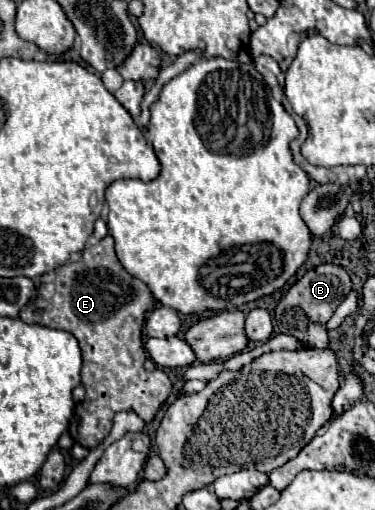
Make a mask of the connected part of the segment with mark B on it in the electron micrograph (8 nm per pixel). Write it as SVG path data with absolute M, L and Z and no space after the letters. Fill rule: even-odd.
M320 264L316 268L310 268L298 282L294 282L284 298L278 302L274 310L276 326L280 332L290 334L306 342L310 348L318 350L328 350L328 330L326 322L332 318L336 306L346 300L348 292L352 290L352 282L348 272L342 266L336 264Z

